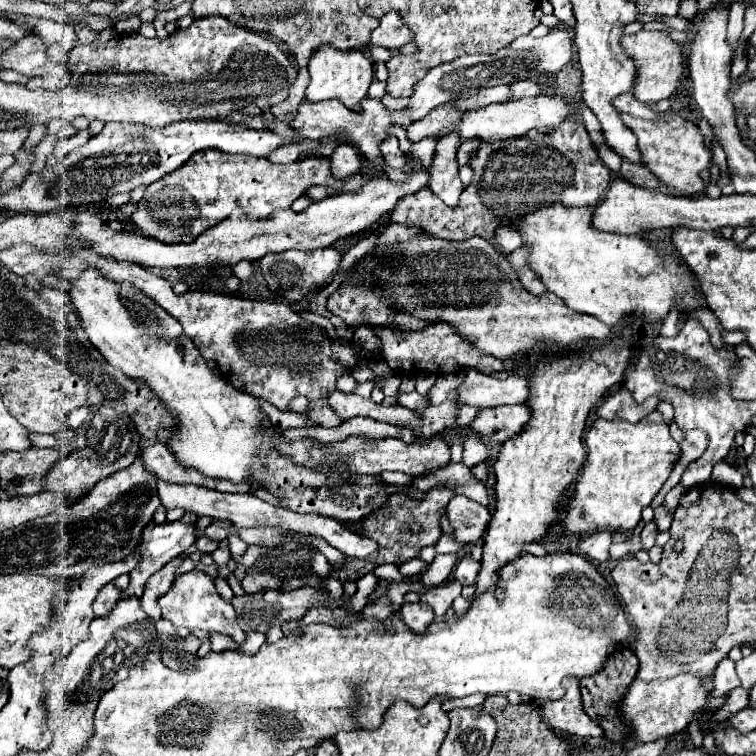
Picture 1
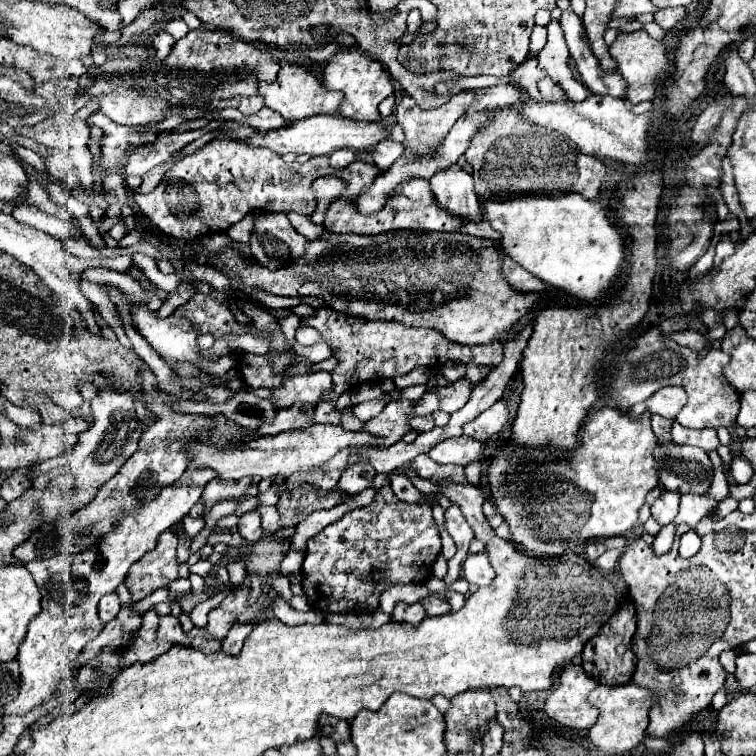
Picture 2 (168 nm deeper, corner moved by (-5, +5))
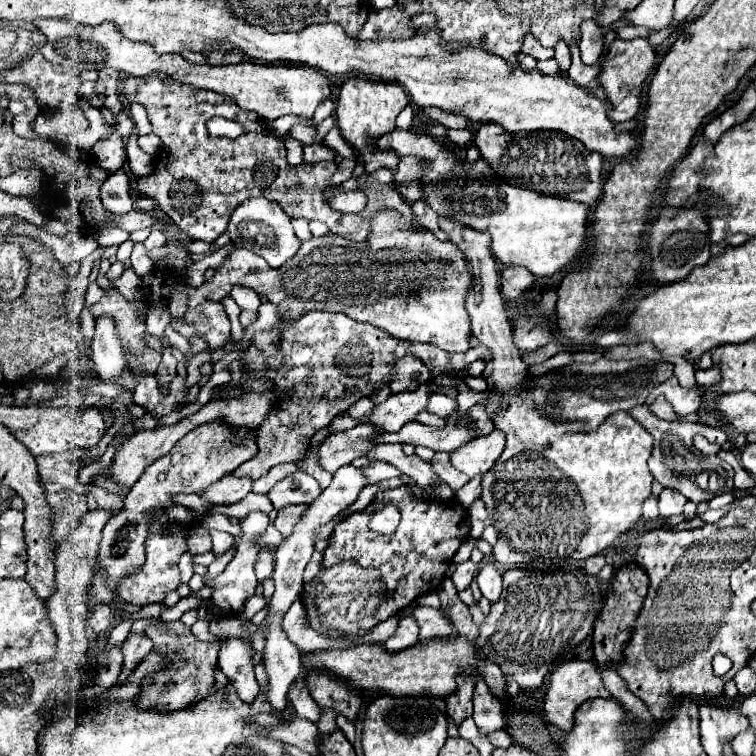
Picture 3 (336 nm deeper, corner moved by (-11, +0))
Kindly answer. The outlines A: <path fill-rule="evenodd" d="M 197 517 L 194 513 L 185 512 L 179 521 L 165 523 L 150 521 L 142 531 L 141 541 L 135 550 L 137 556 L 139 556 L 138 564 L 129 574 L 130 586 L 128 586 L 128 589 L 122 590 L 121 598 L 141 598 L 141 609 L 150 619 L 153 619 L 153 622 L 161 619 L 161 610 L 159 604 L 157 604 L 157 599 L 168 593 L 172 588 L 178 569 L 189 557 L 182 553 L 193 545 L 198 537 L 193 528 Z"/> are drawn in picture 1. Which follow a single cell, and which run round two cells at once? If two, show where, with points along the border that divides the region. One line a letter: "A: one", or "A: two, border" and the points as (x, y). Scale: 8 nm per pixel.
A: two, border (182, 555), (179, 554), (173, 557), (148, 579), (144, 585), (141, 598)

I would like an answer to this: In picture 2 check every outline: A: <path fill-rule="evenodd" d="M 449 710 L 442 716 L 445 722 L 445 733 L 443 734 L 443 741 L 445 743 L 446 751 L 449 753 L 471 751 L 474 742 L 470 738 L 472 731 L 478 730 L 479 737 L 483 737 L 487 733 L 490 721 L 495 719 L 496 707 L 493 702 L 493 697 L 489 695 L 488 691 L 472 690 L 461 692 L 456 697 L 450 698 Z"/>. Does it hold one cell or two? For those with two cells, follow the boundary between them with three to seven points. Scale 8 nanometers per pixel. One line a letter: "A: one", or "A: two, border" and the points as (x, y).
A: one

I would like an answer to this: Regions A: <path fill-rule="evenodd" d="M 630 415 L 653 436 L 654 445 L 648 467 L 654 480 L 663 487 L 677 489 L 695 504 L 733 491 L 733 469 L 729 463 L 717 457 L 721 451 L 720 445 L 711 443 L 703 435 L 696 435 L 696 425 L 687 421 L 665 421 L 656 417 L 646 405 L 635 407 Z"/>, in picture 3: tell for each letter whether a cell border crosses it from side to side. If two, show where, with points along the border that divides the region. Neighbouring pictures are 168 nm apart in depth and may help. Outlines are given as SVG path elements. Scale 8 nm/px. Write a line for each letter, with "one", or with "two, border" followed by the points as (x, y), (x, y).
A: two, border (695, 433), (691, 440), (692, 443), (704, 453), (716, 454)

